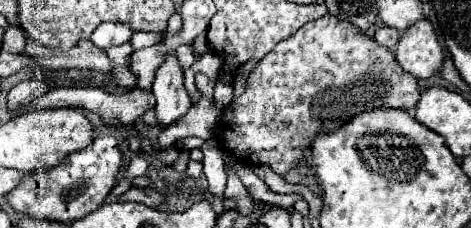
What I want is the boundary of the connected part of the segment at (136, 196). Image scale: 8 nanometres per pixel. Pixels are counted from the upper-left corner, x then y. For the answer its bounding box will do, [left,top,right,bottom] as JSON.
[116,188,166,208]

